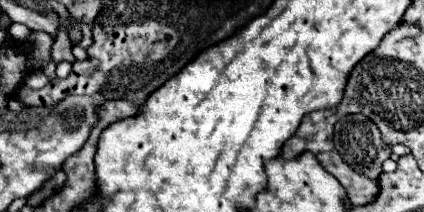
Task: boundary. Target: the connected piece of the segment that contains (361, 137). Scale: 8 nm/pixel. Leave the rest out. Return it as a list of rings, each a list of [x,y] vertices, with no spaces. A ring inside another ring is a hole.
[[[362,114],[346,116],[336,124],[334,144],[342,160],[370,180],[382,174],[382,162],[390,158],[390,146],[382,142],[376,124]]]

